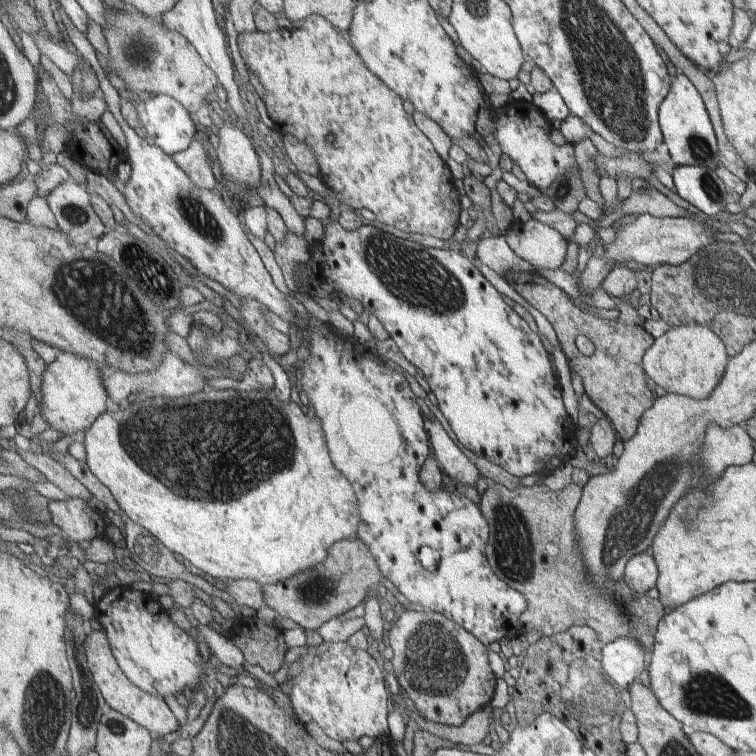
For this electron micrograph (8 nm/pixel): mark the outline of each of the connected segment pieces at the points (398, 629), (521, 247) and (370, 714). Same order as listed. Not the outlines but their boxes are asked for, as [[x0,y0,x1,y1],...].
[[388,611,498,726],[507,218,570,272],[291,642,390,742]]

